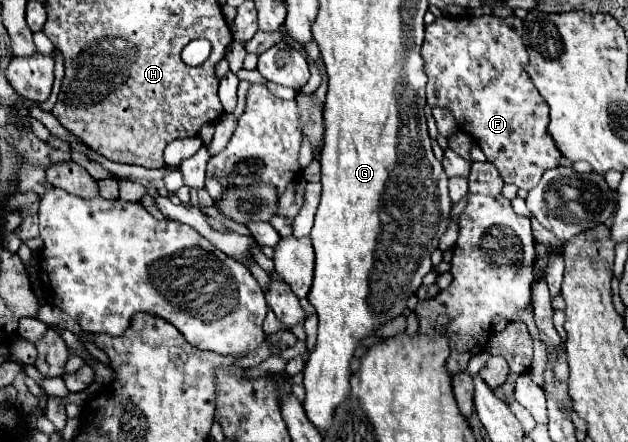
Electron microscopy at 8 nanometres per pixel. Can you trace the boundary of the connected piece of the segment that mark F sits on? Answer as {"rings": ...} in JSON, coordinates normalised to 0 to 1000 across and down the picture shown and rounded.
{"rings":[[[739,36],[739,41],[697,41],[691,54],[678,59],[678,81],[672,100],[672,127],[682,167],[682,240],[713,244],[723,267],[736,267],[736,294],[758,321],[764,321],[774,357],[793,380],[803,412],[822,416],[825,425],[850,425],[863,394],[889,376],[892,344],[873,303],[873,235],[863,226],[854,195],[838,167],[838,104],[831,95],[834,54],[825,36],[793,41],[793,36]]]}

